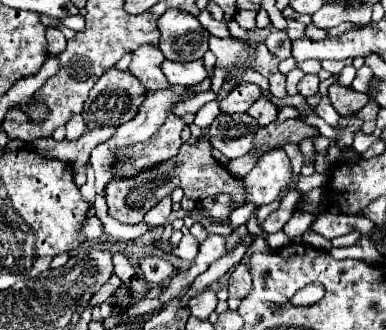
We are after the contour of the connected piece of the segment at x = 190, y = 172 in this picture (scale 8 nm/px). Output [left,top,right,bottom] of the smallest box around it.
[106,138,244,224]

